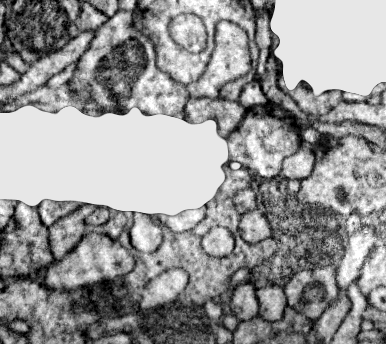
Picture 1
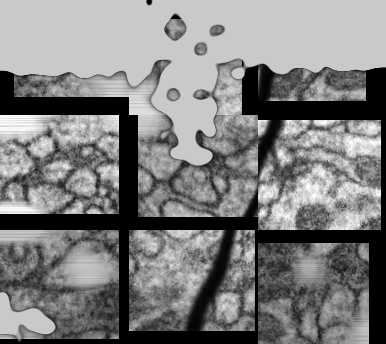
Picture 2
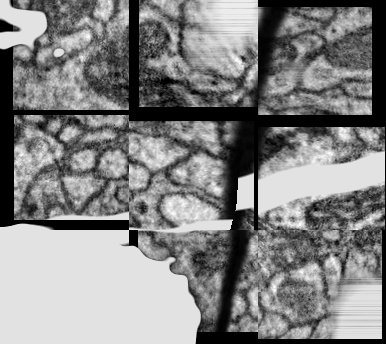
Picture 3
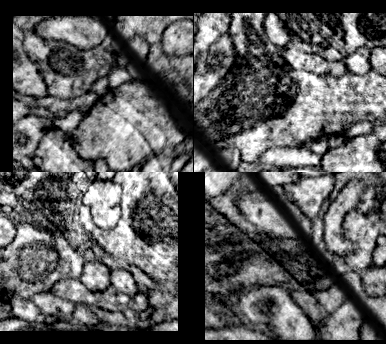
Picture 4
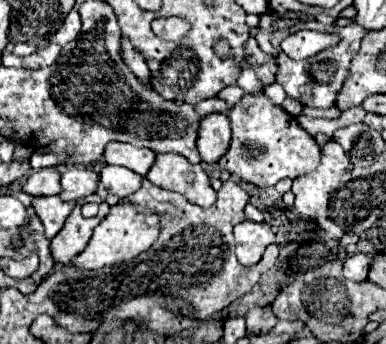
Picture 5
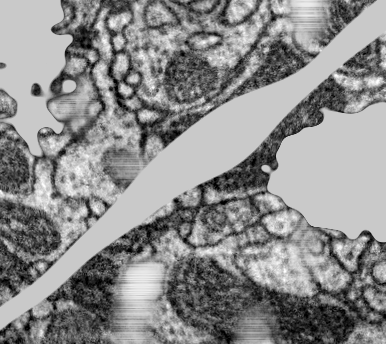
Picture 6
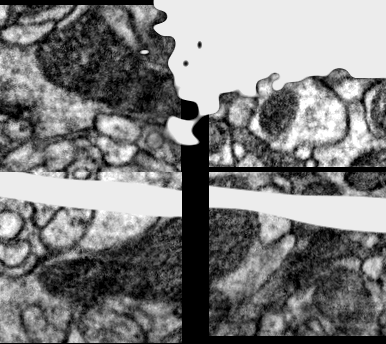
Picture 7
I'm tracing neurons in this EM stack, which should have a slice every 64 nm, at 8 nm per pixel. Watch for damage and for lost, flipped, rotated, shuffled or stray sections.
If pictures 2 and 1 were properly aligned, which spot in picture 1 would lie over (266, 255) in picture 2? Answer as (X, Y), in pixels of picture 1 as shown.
(311, 223)

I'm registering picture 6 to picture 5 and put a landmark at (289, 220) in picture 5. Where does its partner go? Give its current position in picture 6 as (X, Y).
(107, 258)

